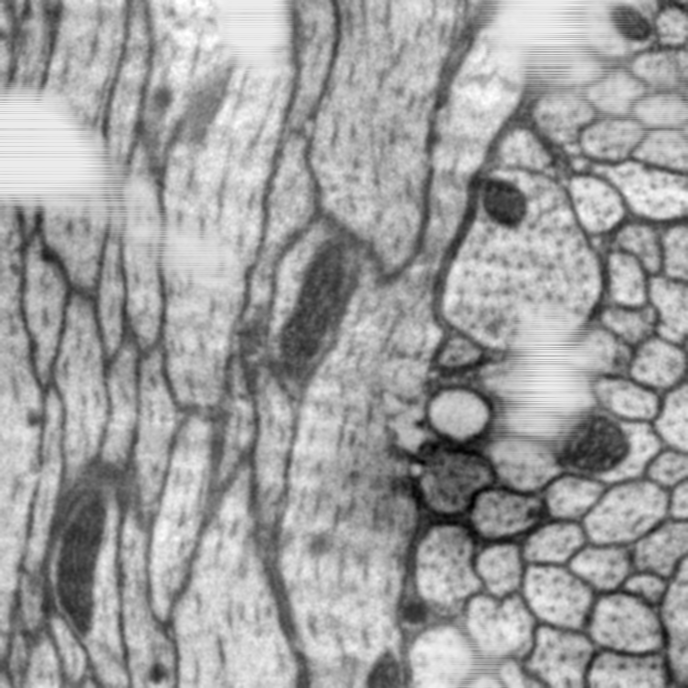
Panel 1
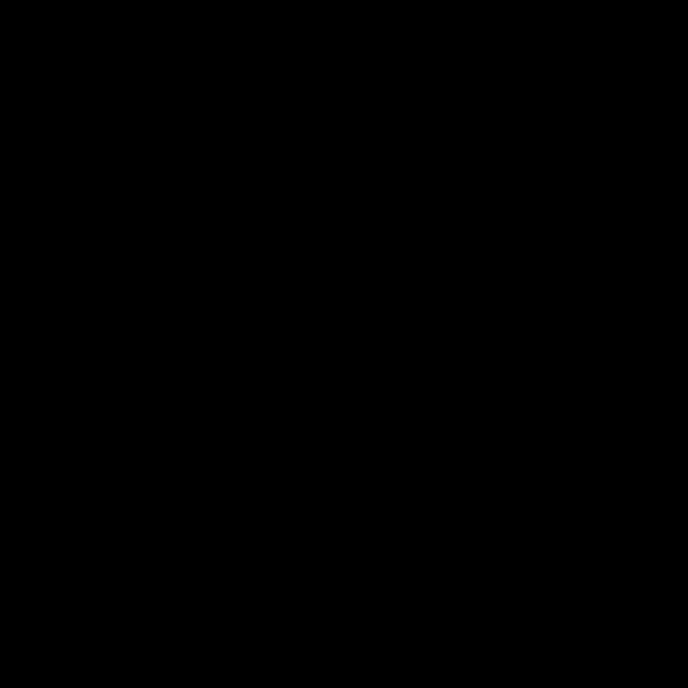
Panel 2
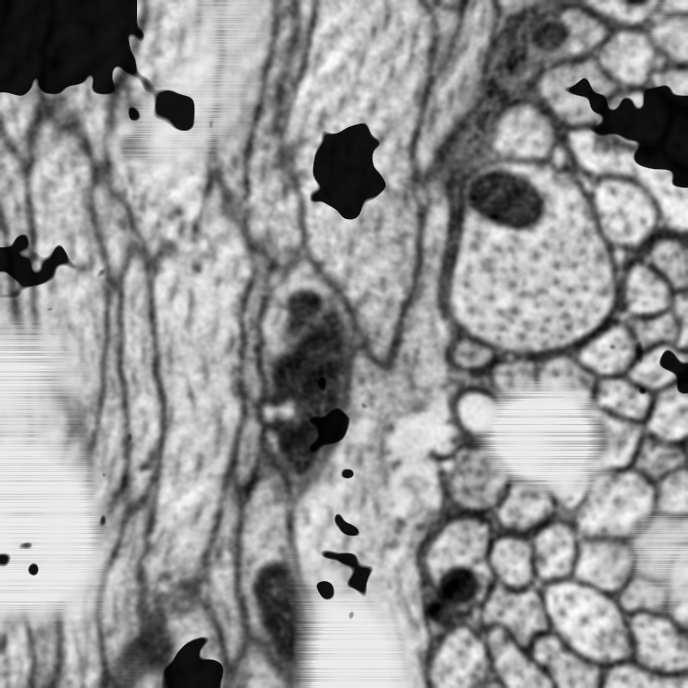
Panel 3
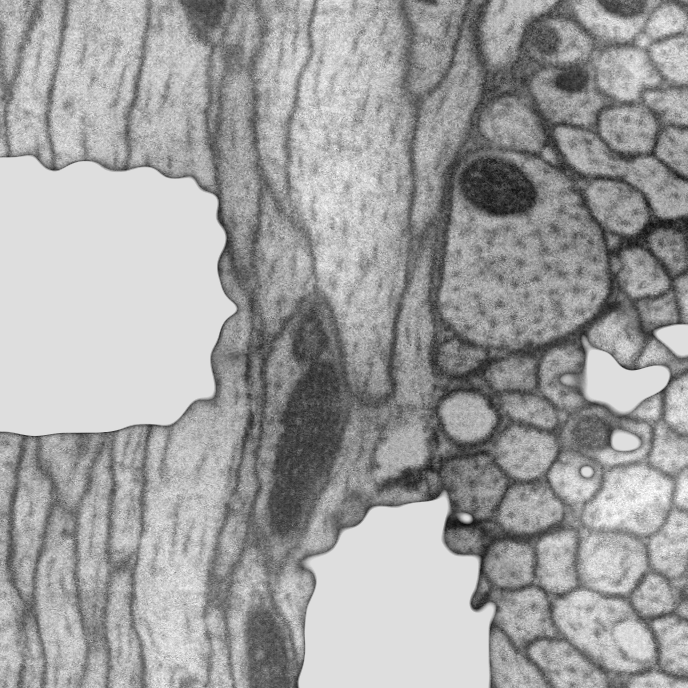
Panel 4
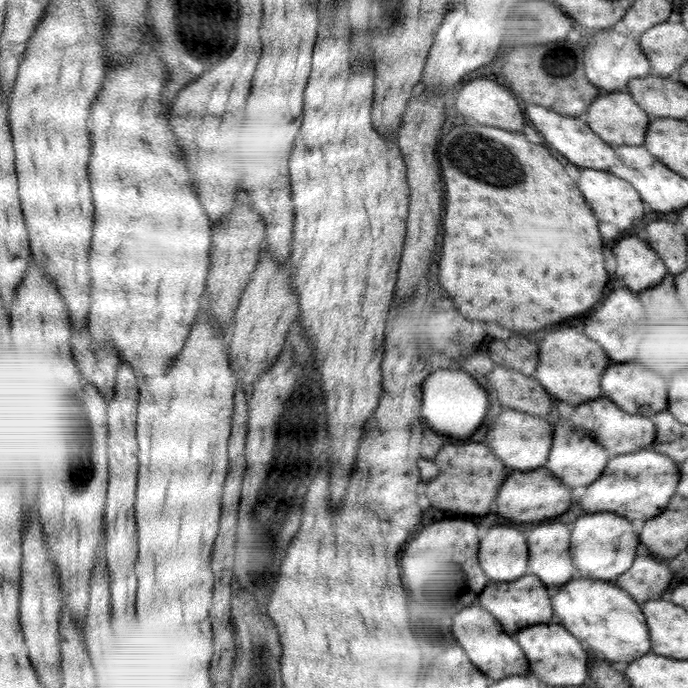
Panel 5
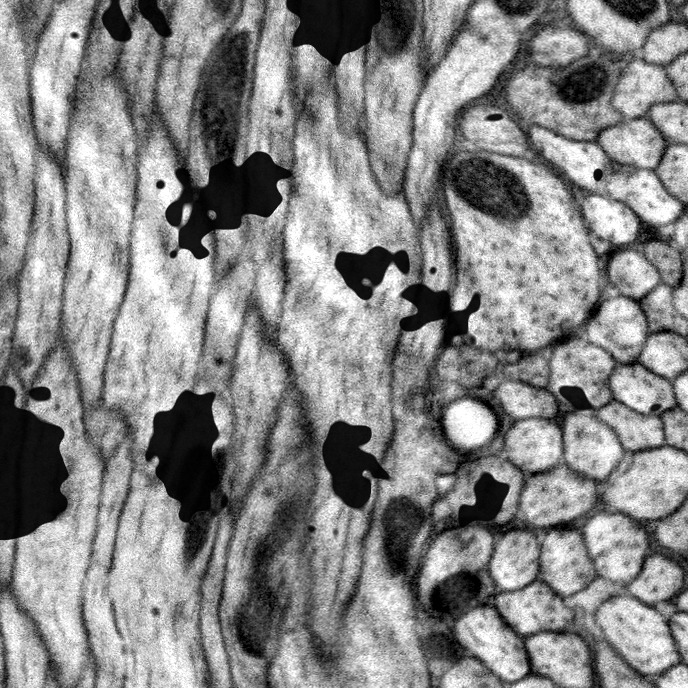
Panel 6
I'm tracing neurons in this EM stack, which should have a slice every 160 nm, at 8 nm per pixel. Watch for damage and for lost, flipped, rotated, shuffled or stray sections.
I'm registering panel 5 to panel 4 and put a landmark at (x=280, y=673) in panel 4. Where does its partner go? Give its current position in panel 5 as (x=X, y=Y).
(x=269, y=651)

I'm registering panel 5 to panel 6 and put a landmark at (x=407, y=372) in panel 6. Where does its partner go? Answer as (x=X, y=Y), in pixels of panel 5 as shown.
(x=392, y=344)

